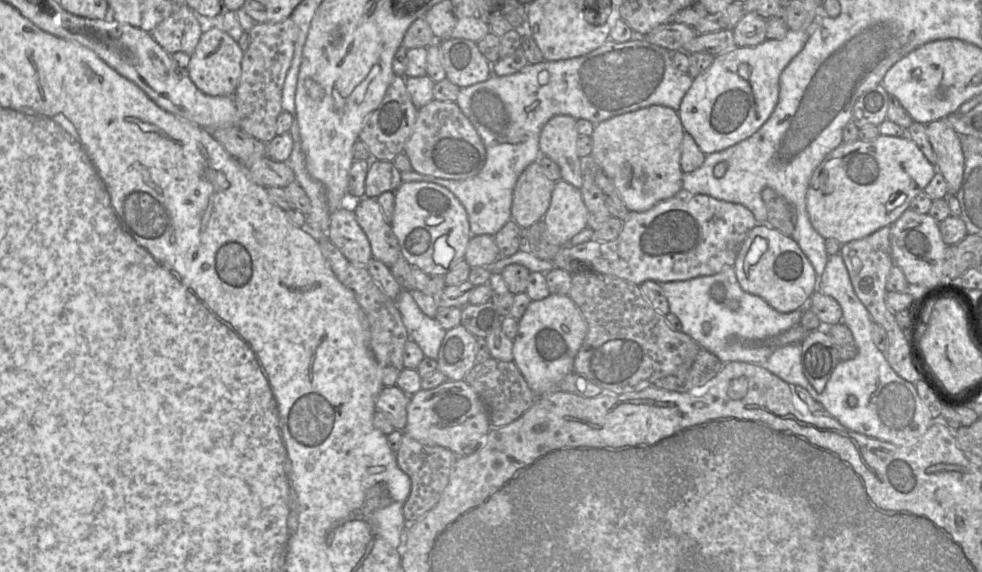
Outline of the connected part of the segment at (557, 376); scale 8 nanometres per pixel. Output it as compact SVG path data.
M550 294L542 300L530 302L513 339L513 361L536 398L561 390L562 380L573 372L575 357L587 331L581 310L568 295Z

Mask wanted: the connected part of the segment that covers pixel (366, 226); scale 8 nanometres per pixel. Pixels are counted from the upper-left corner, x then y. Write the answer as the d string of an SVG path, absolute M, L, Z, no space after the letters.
M361 198L354 213L370 242L373 258L393 265L401 257L401 249L377 198Z

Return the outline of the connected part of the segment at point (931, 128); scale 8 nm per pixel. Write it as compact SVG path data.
M936 120L926 125L926 134L936 156L938 172L947 184L947 196L955 196L964 173L964 153L961 136L946 122Z

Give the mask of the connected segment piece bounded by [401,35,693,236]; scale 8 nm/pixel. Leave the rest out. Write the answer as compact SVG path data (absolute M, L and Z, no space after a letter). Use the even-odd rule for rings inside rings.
M637 35L623 43L608 39L601 47L580 57L559 61L544 60L538 64L528 63L520 71L511 75L496 76L492 72L491 65L491 76L484 82L460 88L456 100L456 104L474 126L484 144L486 158L481 171L472 178L450 180L423 175L412 170L401 172L401 180L403 183L428 182L446 187L465 207L471 234L494 236L511 219L513 192L519 176L528 165L538 161L541 156L540 133L549 119L556 115L569 115L575 119L588 120L596 125L614 116L652 105L669 107L677 112L692 81L693 78L688 73L675 69L672 52ZM541 71L547 71L549 74L546 85L538 82L538 74ZM476 203L482 204L480 212L474 211Z

